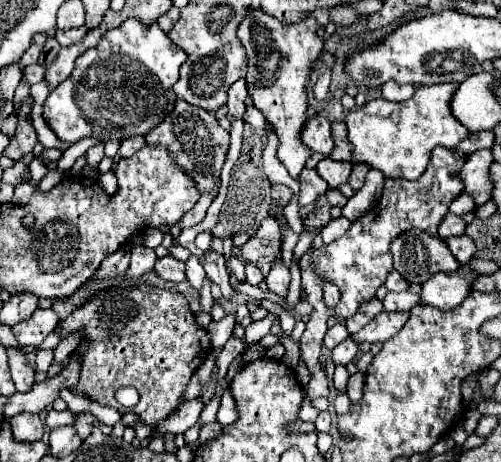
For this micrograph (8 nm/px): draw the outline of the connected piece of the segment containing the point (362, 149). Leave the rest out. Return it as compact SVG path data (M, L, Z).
M458 83L424 85L418 87L408 101L392 103L374 99L364 107L348 111L344 121L348 125L348 141L354 145L352 163L366 163L392 179L418 179L424 173L434 147L456 147L470 133L450 113L450 97L456 87Z

